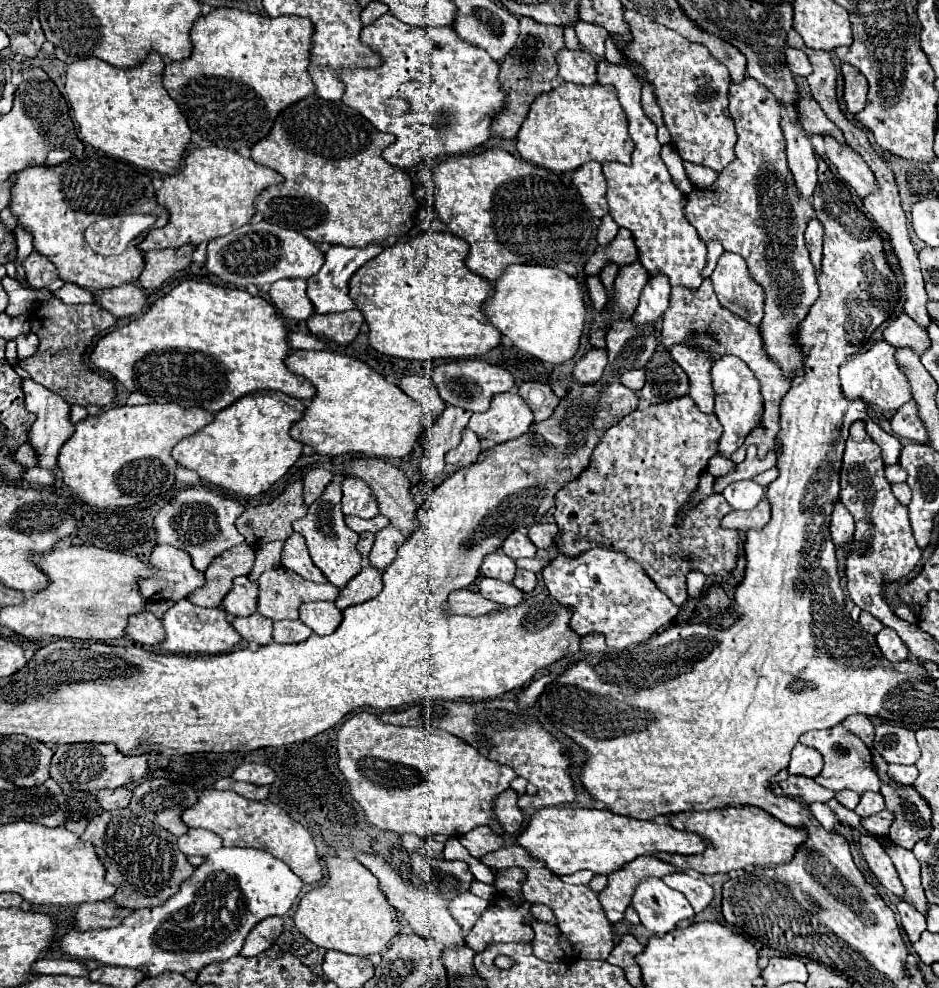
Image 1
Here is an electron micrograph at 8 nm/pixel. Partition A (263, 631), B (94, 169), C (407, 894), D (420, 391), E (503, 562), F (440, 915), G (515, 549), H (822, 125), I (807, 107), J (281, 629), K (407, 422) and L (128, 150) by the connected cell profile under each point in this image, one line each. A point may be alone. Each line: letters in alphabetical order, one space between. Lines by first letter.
A
B
C F
D
E
G
H I
J
K
L

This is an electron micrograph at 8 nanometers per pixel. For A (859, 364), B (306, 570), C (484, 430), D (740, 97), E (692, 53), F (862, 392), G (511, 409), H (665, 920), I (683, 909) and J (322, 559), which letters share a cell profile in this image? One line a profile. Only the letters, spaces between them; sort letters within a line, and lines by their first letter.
A F
B
C G
D
E
H I
J

